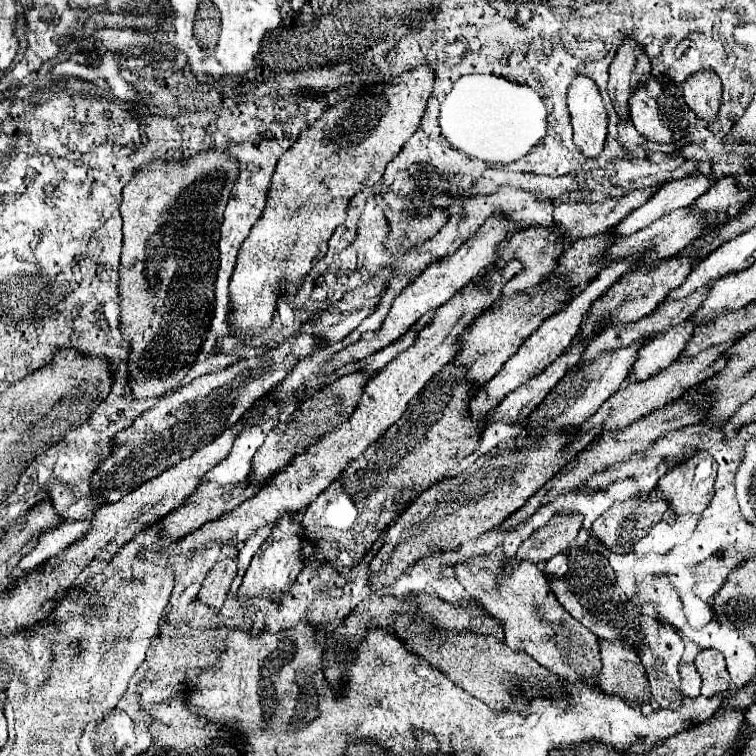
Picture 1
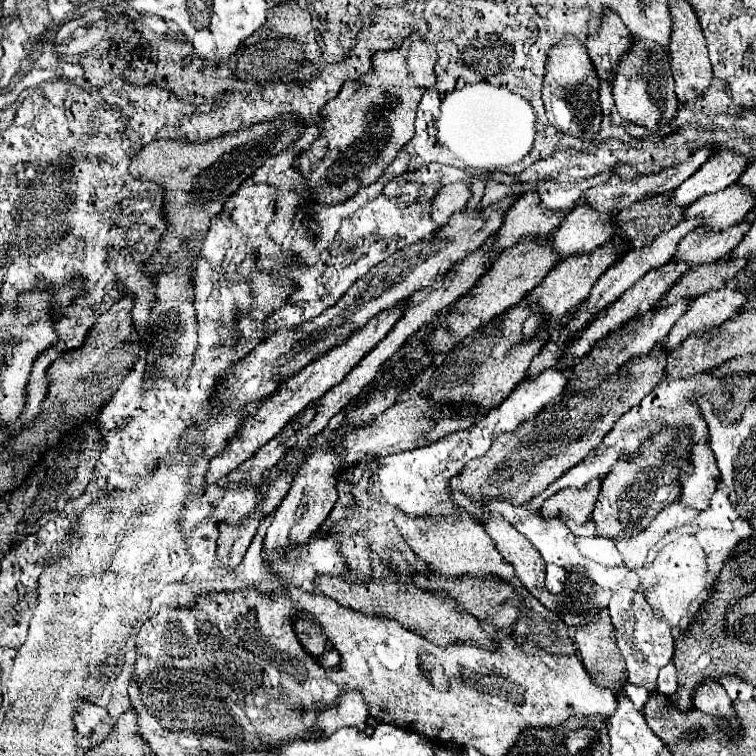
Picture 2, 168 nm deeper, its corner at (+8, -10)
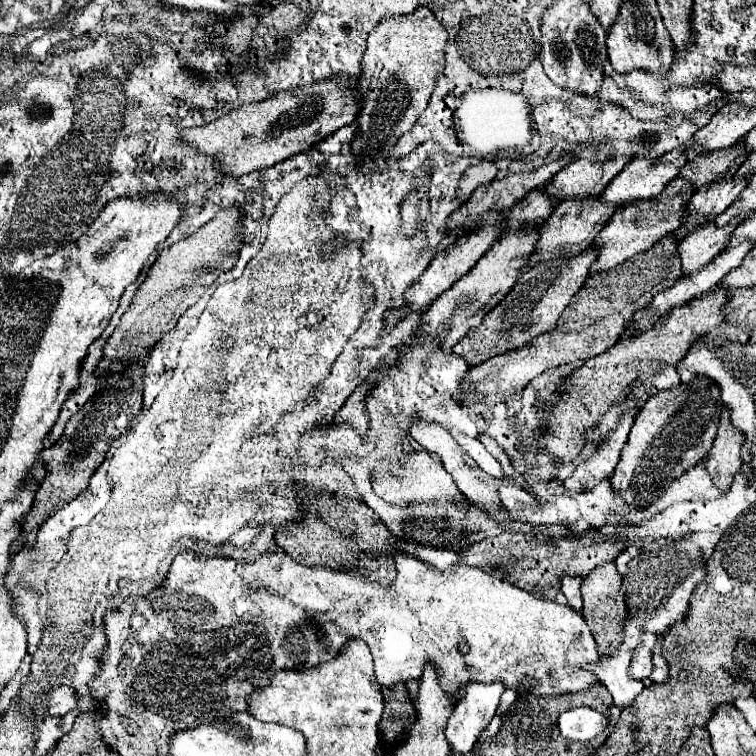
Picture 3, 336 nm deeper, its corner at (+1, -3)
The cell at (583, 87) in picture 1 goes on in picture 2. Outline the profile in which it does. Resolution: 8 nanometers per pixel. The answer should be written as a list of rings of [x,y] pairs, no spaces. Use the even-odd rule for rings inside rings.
[[[568,34],[560,42],[548,48],[546,74],[542,86],[542,100],[546,106],[546,116],[550,124],[566,134],[572,134],[584,142],[594,142],[600,130],[602,110],[598,102],[598,74],[588,56],[584,44],[578,42],[576,36]]]

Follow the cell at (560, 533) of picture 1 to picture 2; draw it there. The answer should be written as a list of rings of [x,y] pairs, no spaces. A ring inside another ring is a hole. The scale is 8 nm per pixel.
[[[594,478],[588,482],[586,488],[564,488],[556,494],[552,494],[544,506],[542,506],[542,514],[544,516],[570,516],[576,522],[586,522],[594,510],[594,504],[598,500],[600,494],[600,486],[602,480]]]

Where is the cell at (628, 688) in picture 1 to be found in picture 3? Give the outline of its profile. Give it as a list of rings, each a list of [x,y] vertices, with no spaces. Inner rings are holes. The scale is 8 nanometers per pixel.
[[[605,563],[603,567],[593,569],[585,579],[583,579],[583,587],[581,587],[581,595],[583,595],[583,619],[585,623],[591,627],[593,639],[597,643],[597,651],[601,655],[601,649],[615,649],[619,647],[619,639],[623,633],[623,627],[627,623],[627,607],[625,607],[625,599],[619,591],[619,583],[621,583],[621,575],[617,573],[613,563]]]

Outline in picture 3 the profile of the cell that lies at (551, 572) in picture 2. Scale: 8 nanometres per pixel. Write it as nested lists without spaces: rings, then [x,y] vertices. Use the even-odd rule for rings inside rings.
[[[563,575],[563,581],[561,581],[561,593],[569,599],[569,605],[579,611],[581,609],[581,587],[583,583],[583,577],[571,577],[571,575]]]

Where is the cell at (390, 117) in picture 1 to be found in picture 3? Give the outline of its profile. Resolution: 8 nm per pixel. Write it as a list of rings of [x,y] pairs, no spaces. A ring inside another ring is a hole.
[[[419,7],[411,15],[387,17],[369,33],[357,85],[359,113],[355,123],[359,127],[351,143],[355,167],[365,161],[365,157],[357,151],[391,149],[403,133],[413,129],[429,103],[437,77],[445,67],[445,45],[447,31],[427,7]]]

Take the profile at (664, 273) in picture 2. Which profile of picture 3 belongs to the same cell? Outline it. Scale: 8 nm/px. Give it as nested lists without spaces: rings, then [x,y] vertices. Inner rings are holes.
[[[733,219],[725,227],[715,227],[715,223],[707,223],[705,227],[689,233],[679,241],[679,261],[683,267],[683,277],[693,275],[699,267],[705,267],[729,241],[733,229],[739,225],[739,219]]]

